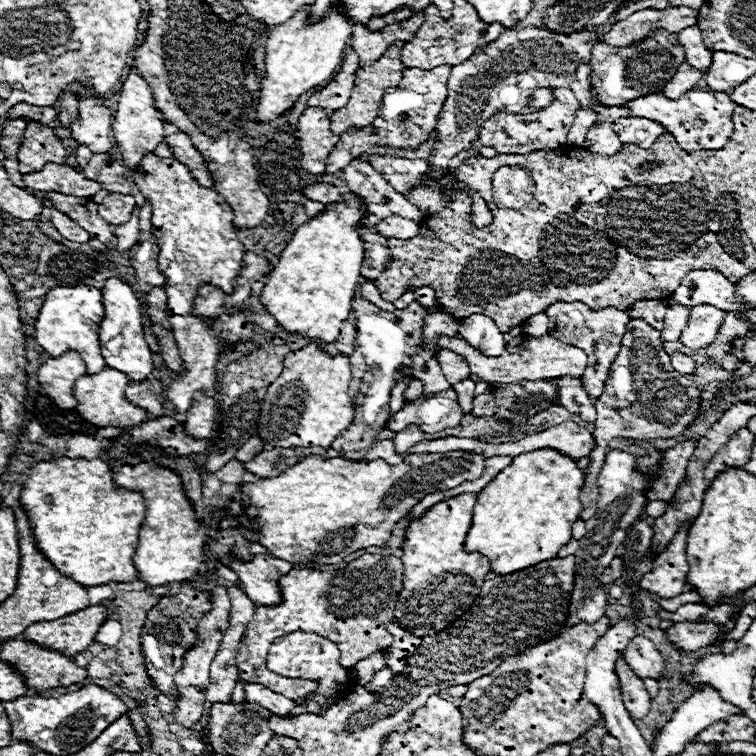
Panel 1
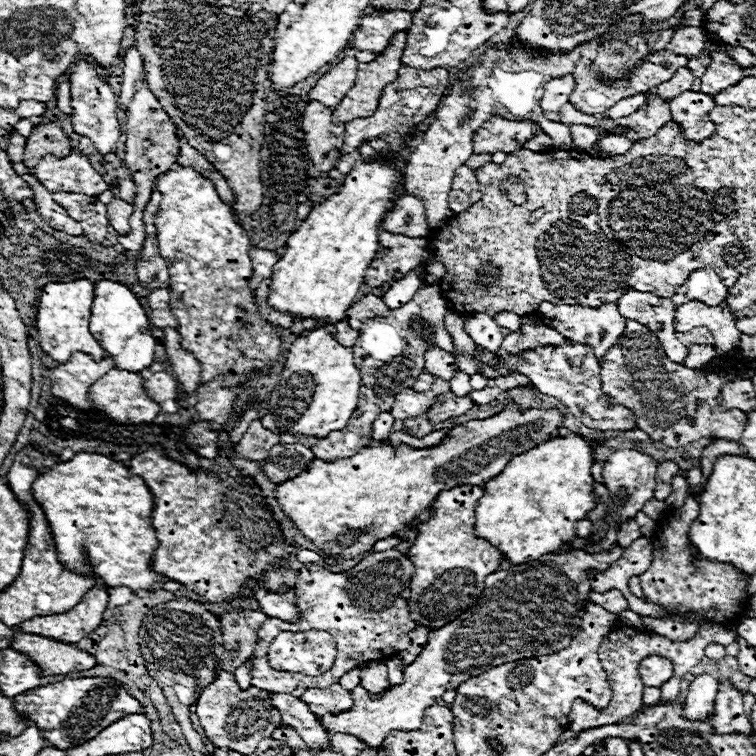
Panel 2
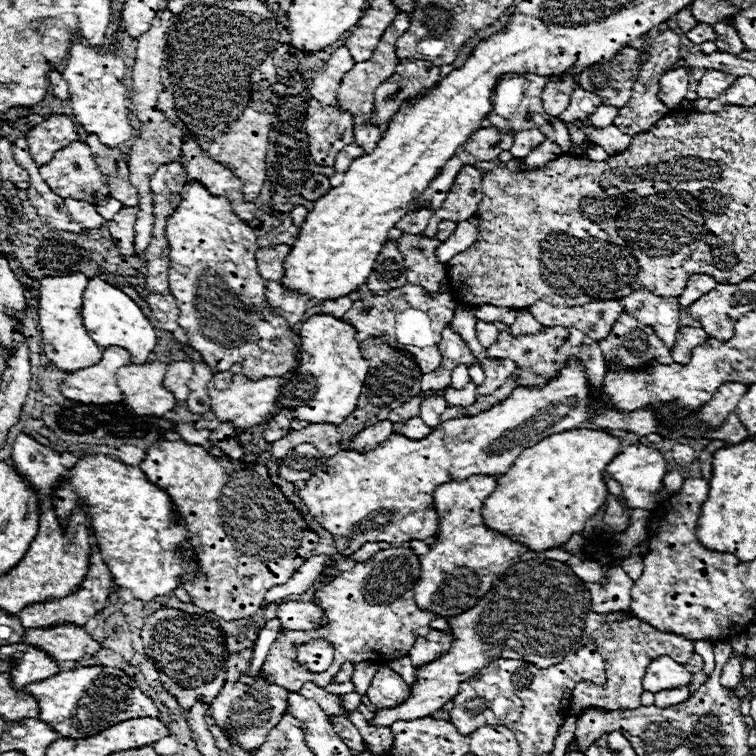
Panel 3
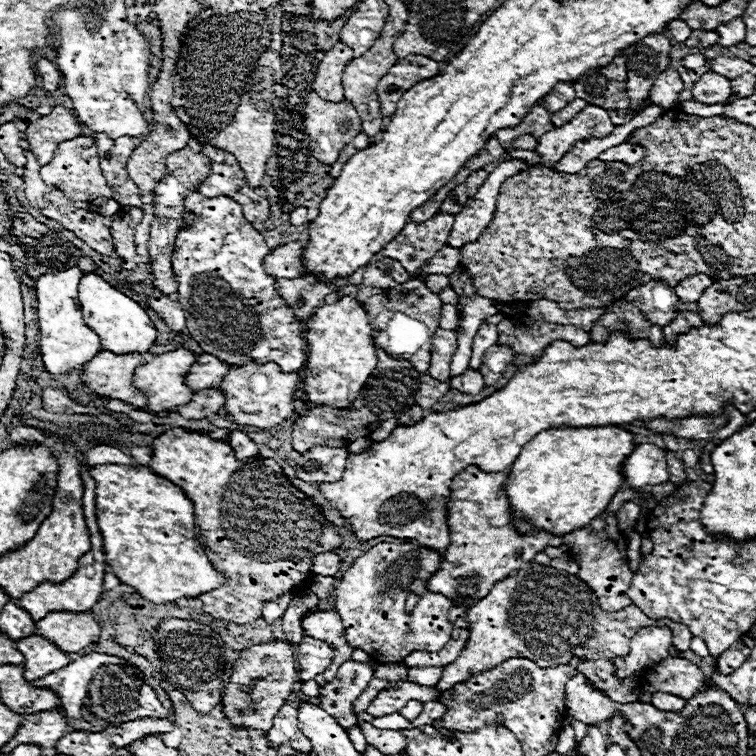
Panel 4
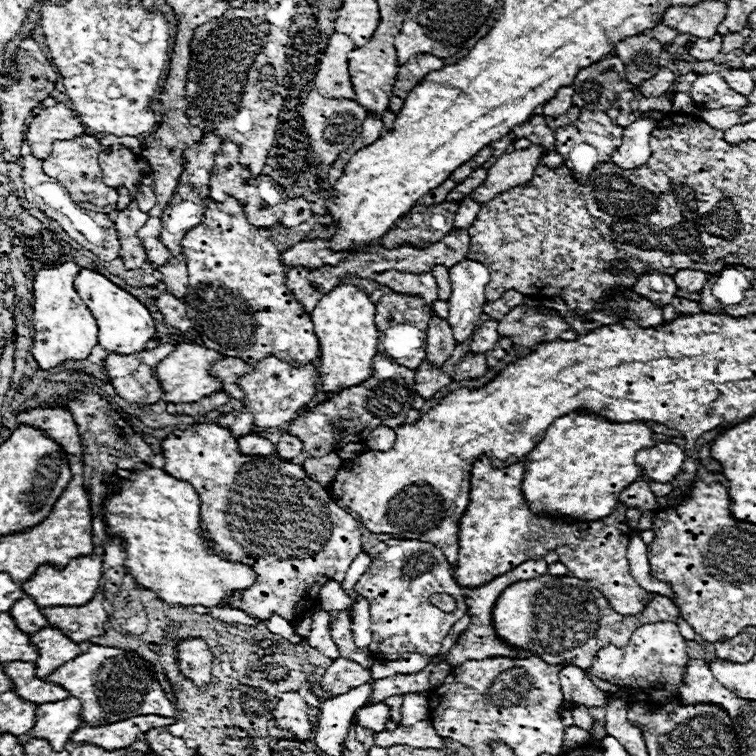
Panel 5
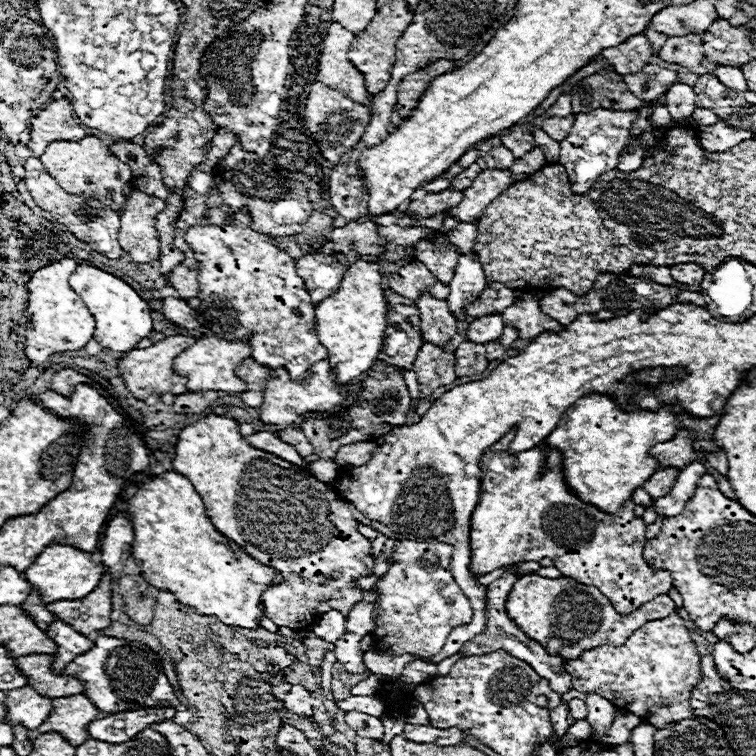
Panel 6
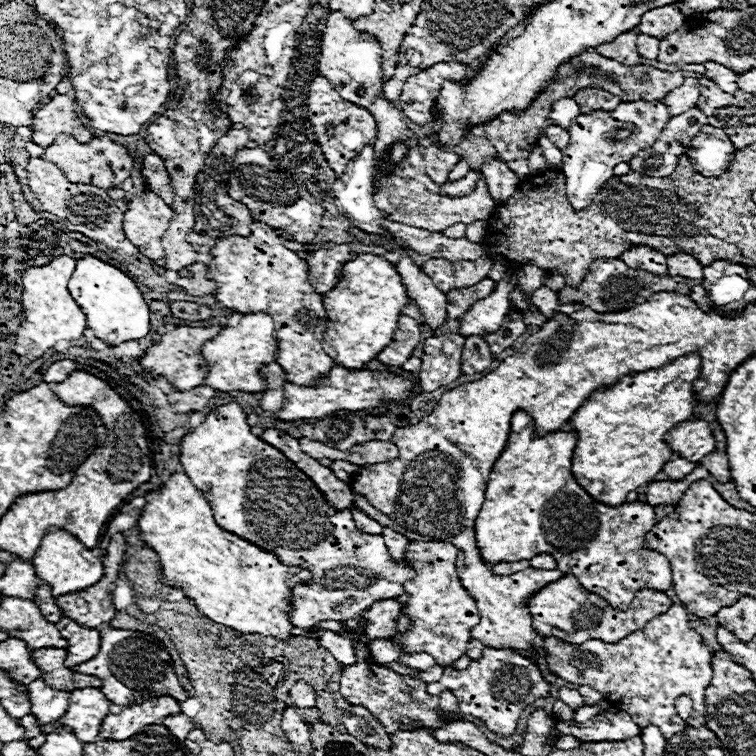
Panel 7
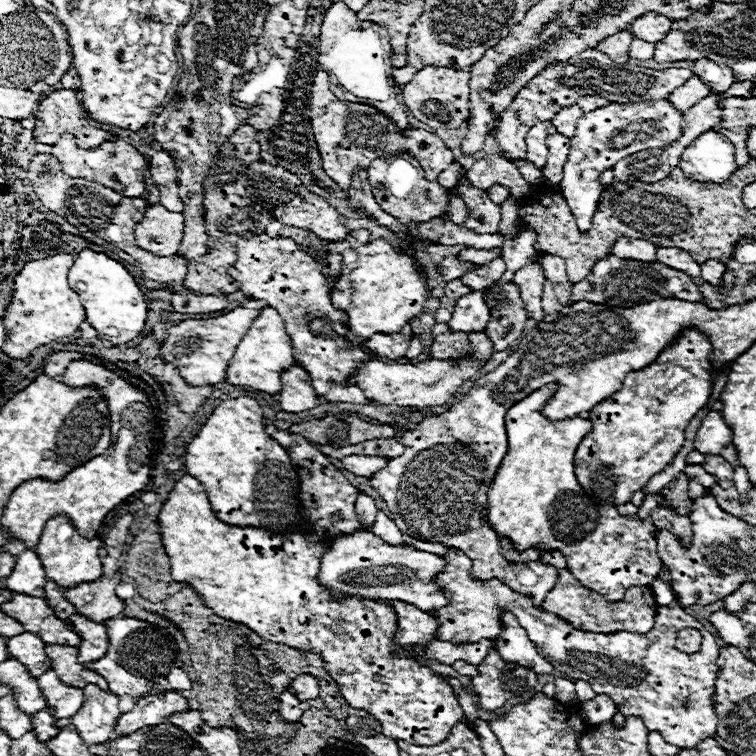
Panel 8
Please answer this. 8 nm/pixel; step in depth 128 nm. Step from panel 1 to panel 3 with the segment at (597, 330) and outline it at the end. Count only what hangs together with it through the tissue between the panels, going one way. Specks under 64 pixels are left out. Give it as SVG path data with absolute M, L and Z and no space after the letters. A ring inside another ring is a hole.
M538 300L528 310L545 326L580 328L588 338L604 340L616 324L622 306L618 300L590 302L584 306L552 306L544 300Z

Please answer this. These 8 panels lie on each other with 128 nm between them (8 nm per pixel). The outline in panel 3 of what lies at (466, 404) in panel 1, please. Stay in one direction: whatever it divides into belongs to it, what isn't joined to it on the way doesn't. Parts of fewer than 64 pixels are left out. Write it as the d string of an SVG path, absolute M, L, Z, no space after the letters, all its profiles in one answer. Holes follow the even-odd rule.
M464 364L456 366L456 368L454 368L454 372L452 372L452 382L450 382L450 386L452 386L452 388L456 388L456 390L460 390L460 388L464 388L468 382L470 382L468 368L464 368Z

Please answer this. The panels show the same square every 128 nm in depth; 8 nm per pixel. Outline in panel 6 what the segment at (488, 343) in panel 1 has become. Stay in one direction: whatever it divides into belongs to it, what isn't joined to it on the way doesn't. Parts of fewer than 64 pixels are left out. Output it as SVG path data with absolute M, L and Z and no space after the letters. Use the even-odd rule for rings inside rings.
M500 314L480 316L468 326L468 340L474 344L486 344L502 336L502 330L504 330L504 322Z

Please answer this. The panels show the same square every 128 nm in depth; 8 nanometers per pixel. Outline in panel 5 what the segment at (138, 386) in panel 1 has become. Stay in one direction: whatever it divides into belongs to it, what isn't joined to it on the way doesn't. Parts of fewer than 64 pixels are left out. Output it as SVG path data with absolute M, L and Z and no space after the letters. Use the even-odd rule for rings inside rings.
M228 356L210 366L210 374L222 382L222 392L228 394L230 398L238 398L238 400L242 398L242 390L236 386L234 378L244 376L248 372L250 372L250 366L244 364L244 360L236 360L236 358L228 358Z

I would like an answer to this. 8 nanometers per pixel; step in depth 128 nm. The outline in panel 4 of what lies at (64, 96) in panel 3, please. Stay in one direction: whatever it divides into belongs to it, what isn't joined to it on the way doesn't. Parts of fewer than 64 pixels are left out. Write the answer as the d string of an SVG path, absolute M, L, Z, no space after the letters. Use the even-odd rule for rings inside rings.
M40 58L38 62L36 62L36 68L38 68L38 74L40 74L40 86L44 88L44 90L48 90L48 92L52 92L52 90L58 90L60 88L60 78L62 78L62 74L58 72L58 68L56 68L56 64L52 64L50 60L46 60L46 58Z

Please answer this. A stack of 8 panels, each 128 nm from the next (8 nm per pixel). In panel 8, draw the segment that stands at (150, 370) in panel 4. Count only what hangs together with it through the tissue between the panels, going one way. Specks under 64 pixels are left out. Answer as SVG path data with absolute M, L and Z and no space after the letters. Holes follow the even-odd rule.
M262 308L260 314L254 318L248 332L242 336L240 344L236 346L234 358L228 364L226 370L226 382L234 386L250 386L260 392L280 392L280 372L284 368L296 366L296 360L292 358L292 344L288 340L288 334L284 330L282 318L272 308Z

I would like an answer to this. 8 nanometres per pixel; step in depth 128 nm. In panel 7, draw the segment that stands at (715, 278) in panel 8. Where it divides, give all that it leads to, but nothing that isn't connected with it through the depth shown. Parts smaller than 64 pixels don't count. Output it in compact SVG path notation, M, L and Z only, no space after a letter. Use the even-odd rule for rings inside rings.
M716 260L714 264L704 268L704 280L708 280L706 270L714 270L714 274L720 278L720 274L734 274L734 272L744 272L746 266L744 264L734 264L734 262L726 262L726 260Z

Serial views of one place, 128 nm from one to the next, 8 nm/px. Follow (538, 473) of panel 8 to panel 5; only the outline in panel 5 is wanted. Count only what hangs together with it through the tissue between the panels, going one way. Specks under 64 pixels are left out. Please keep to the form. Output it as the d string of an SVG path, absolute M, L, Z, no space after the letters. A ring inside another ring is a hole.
M486 456L476 458L472 472L470 472L470 504L462 514L460 530L458 530L458 562L454 568L454 580L462 588L480 588L486 582L492 582L496 576L502 576L504 572L510 572L512 568L520 566L522 562L540 560L550 550L554 550L560 556L560 562L568 568L568 576L576 576L580 580L590 582L598 592L602 592L604 598L608 598L610 606L616 612L620 612L620 614L642 612L646 606L646 602L644 602L646 590L642 590L638 586L638 582L632 578L630 562L626 558L628 542L634 534L634 530L626 524L628 508L624 504L618 504L618 508L614 508L612 514L604 516L604 520L592 520L592 522L584 522L584 524L570 524L560 518L552 520L546 516L538 516L538 514L530 512L530 508L522 496L522 490L520 490L522 476L524 476L522 462L502 468L502 470L496 470L490 466L490 460Z

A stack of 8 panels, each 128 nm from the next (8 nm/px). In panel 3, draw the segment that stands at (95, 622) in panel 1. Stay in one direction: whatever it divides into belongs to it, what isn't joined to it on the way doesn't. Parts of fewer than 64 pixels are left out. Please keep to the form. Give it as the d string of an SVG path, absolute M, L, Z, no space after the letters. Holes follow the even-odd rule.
M92 552L92 560L90 560L90 572L84 580L84 584L80 586L80 592L64 598L64 600L50 600L46 606L42 604L32 604L28 606L24 612L18 614L20 622L24 628L50 628L50 626L56 626L56 624L76 624L76 626L86 626L86 622L96 616L108 602L108 596L110 596L110 590L114 588L114 582L112 582L112 576L110 576L110 570L108 566L104 564L104 560L100 558L100 552Z

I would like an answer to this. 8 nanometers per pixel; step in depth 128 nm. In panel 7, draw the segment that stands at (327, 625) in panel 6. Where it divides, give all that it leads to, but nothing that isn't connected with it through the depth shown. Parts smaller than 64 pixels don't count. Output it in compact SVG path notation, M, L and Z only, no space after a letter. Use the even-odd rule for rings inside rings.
M322 630L320 636L314 638L314 640L318 640L318 644L322 648L326 648L340 664L346 664L346 666L356 664L356 656L354 656L354 650L350 648L350 640L344 638L344 636L340 636L338 632ZM420 652L420 654L402 654L396 662L406 666L406 668L418 668L418 670L426 670L426 668L436 664L436 660L432 656L428 656L426 652Z

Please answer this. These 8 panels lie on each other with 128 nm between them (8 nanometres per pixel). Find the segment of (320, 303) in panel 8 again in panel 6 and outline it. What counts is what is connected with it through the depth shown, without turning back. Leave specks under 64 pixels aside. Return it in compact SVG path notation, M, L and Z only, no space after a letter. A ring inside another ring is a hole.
M244 208L234 216L236 226L190 226L184 236L198 260L200 292L198 302L192 304L202 320L222 322L222 334L248 342L258 364L284 366L294 380L302 380L312 364L328 358L314 330L314 304L296 274L294 258L274 246L266 234L248 228Z

